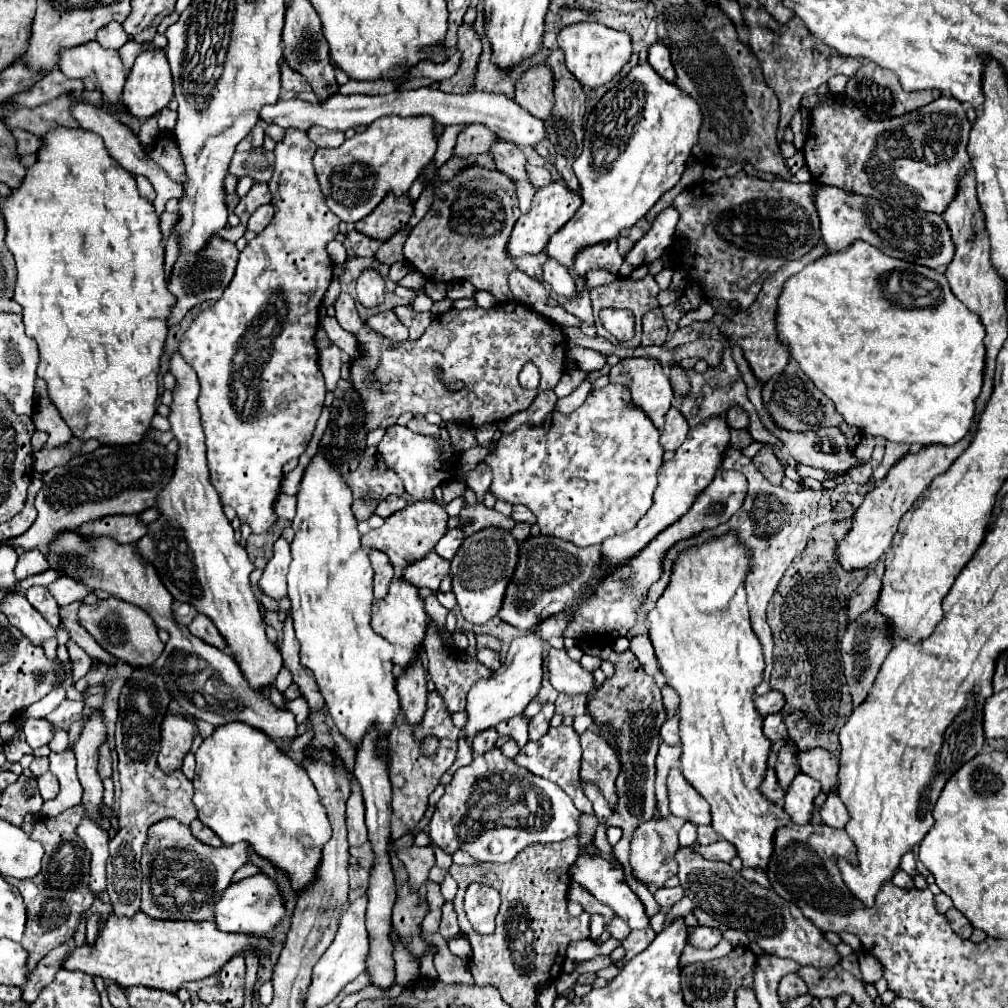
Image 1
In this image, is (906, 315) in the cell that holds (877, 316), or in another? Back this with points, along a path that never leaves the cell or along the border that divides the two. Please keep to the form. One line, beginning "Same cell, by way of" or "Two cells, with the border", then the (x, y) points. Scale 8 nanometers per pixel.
Same cell, by way of (892, 324)

